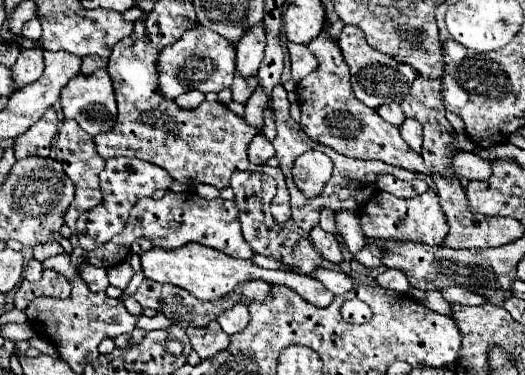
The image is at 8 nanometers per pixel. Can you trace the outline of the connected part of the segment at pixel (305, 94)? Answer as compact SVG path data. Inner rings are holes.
M325 17L323 31L307 47L317 57L319 67L317 67L317 71L309 73L303 81L299 81L297 89L295 89L297 97L299 97L299 105L301 105L301 129L313 141L335 147L335 151L345 157L379 159L383 163L403 167L407 171L431 175L431 169L423 163L423 157L419 153L411 151L411 147L407 147L407 143L399 135L399 129L395 125L383 121L375 109L369 109L355 97L355 93L351 89L351 81L349 81L347 63L341 55L341 47L337 45L337 39L329 33L327 17ZM339 117L341 117L341 125L339 123L335 125L335 121Z

